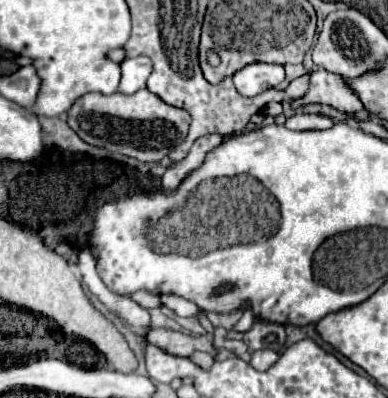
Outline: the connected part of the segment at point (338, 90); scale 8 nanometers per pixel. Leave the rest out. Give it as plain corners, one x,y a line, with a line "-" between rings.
316,69
310,77
310,91
302,99
292,101
292,109
310,105
310,103
324,103
334,107
342,113
358,113
362,111
362,101
350,83
336,73
326,69

